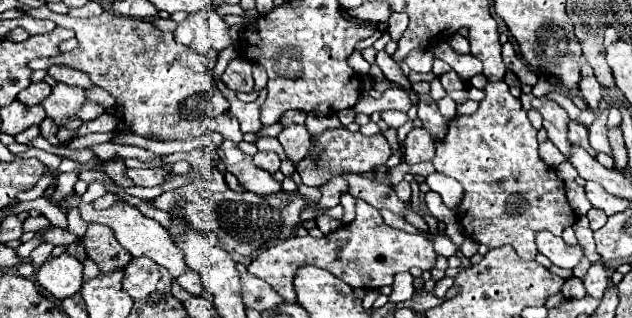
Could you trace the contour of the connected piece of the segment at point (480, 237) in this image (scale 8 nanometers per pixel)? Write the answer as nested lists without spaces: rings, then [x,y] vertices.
[[[488,82],[484,92],[486,98],[474,114],[450,120],[446,138],[436,142],[436,158],[432,164],[440,174],[456,178],[464,188],[464,198],[456,214],[468,238],[486,244],[488,248],[510,244],[522,260],[534,260],[538,254],[536,232],[550,230],[552,234],[562,234],[564,228],[576,222],[576,216],[566,200],[564,182],[556,176],[556,170],[544,164],[538,156],[536,128],[530,124],[520,100],[510,94],[506,82]]]

